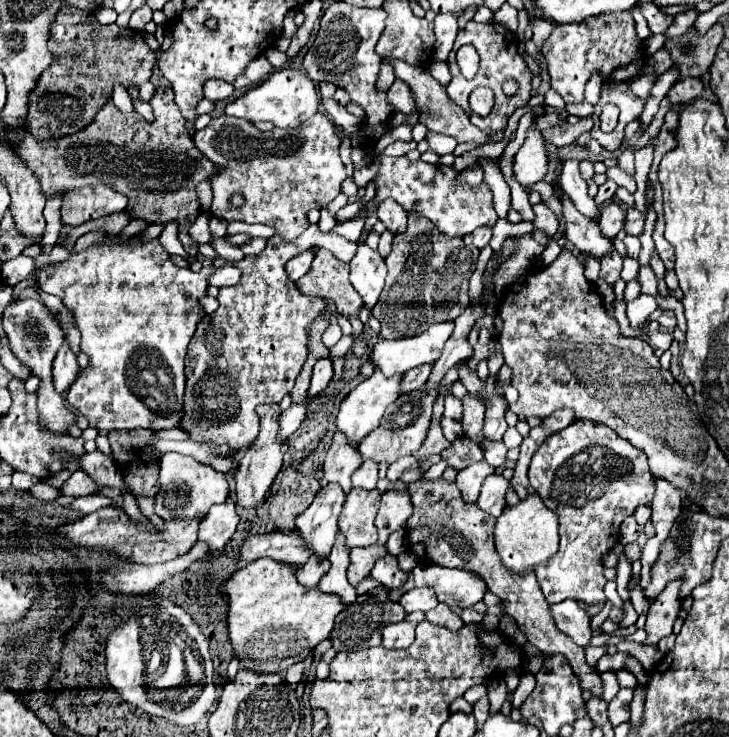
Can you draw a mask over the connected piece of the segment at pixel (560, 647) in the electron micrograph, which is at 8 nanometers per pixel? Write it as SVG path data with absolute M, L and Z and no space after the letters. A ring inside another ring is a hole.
M444 479L436 481L416 481L410 485L408 493L412 495L414 513L406 525L406 535L410 541L412 551L418 559L422 559L422 549L426 551L428 559L442 567L456 567L456 569L472 569L476 571L488 585L488 589L500 597L506 605L506 613L516 619L520 629L526 633L528 641L536 645L544 655L560 653L568 659L574 675L580 677L580 687L590 691L594 697L602 697L604 683L594 667L588 665L584 657L584 649L576 645L568 635L559 631L550 615L549 603L546 601L534 573L528 575L514 575L512 571L504 569L500 557L494 549L494 517L488 517L480 511L474 503L464 503L458 487L454 483L446 483Z

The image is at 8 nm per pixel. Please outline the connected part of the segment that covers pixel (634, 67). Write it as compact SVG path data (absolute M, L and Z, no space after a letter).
M618 11L618 13L602 13L598 17L590 17L586 21L579 24L573 23L570 25L554 25L552 35L544 41L542 45L542 55L546 57L548 63L548 73L550 73L550 85L562 95L564 101L568 103L578 103L584 101L584 87L588 83L588 79L598 73L602 77L602 99L598 103L598 109L604 103L614 103L618 105L618 101L614 101L612 91L608 89L610 85L618 83L618 81L632 81L636 77L642 75L644 63L646 63L646 53L644 53L644 41L636 37L636 23L632 19L630 11Z

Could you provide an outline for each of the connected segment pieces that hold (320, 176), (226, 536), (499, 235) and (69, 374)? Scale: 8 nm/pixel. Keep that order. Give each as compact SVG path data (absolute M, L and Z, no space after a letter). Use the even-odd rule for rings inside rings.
M320 113L314 115L312 125L296 127L294 131L274 129L270 133L258 131L244 119L220 115L208 127L196 131L194 143L220 167L220 173L212 179L212 215L224 221L270 225L286 241L294 241L306 231L310 225L306 213L330 203L346 179L346 169L338 153L342 141L336 137L334 123ZM232 193L242 193L246 203L232 207L228 203Z
M232 501L214 505L206 515L206 519L202 521L202 527L198 527L198 541L204 541L210 551L222 553L226 543L234 535L236 525L238 525L238 513Z
M498 219L496 225L494 225L494 235L492 235L492 249L494 253L498 255L500 259L500 251L502 251L502 243L508 239L508 237L518 237L523 234L532 234L534 231L534 225L530 221L520 221L520 223L510 223L508 219Z
M66 343L60 347L56 359L54 359L54 369L52 369L52 377L54 377L54 389L64 393L76 379L78 373L78 361L76 355L70 347L66 347Z

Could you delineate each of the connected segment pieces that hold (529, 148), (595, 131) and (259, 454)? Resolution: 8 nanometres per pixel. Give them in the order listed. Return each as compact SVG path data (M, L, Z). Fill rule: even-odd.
M538 105L530 109L535 115L532 125L528 129L524 145L514 155L514 163L512 163L512 171L520 185L534 185L542 181L542 177L546 175L546 149L544 149L542 135L535 127L536 120L544 113L544 107Z
M596 111L594 113L594 127L592 127L592 137L600 141L600 145L606 149L606 151L616 151L622 143L622 137L624 137L624 129L622 129L622 123L618 123L618 127L612 131L612 133L604 133L600 129L600 113L602 111Z
M262 405L258 407L258 415L260 415L260 433L256 437L256 441L248 447L246 455L240 459L234 481L236 481L236 505L244 507L244 509L252 509L256 507L264 495L270 491L272 481L276 477L276 473L282 467L282 443L276 441L276 431L278 431L278 415L280 415L280 407L278 405Z

